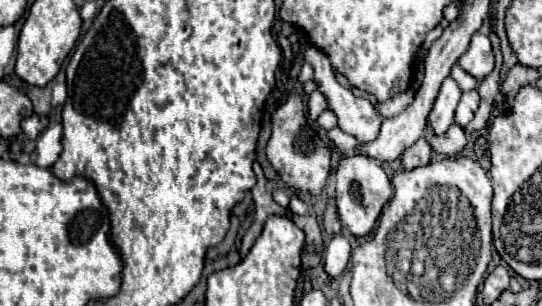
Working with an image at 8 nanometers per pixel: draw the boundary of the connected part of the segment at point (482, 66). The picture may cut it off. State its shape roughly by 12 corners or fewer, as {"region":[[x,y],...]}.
{"region":[[475,32],[457,64],[483,80],[495,64],[487,34]]}

